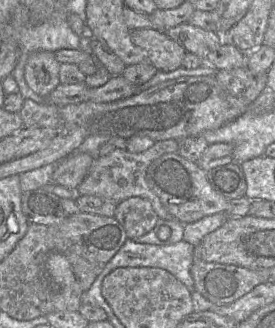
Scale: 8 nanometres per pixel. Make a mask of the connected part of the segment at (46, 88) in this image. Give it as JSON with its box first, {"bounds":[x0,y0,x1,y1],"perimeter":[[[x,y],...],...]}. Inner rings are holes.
{"bounds":[25,52,59,98],"perimeter":[[[53,52],[32,53],[25,65],[25,80],[29,88],[39,96],[47,98],[59,85],[59,66]]]}

